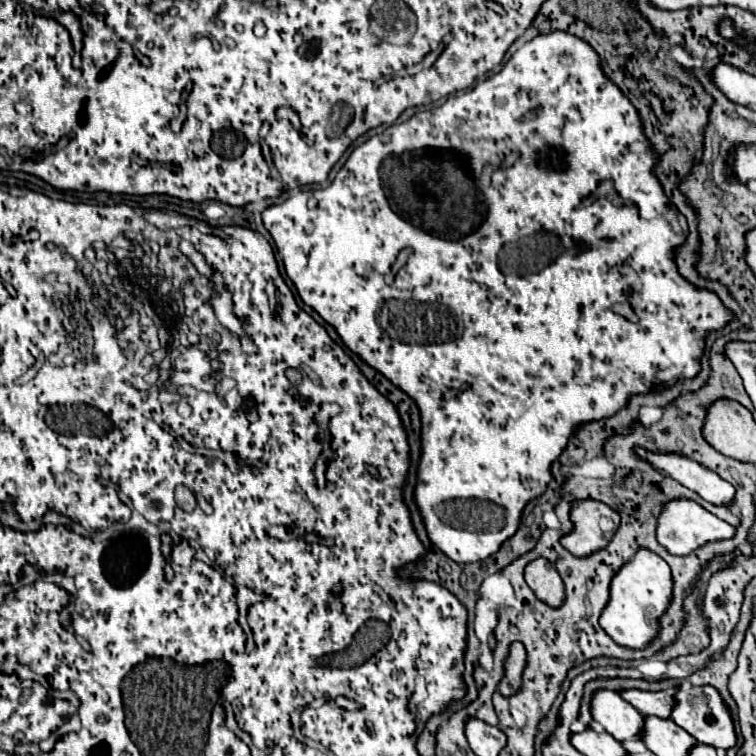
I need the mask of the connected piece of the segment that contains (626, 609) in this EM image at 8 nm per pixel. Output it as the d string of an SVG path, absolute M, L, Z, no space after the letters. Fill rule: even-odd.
M639 548L611 578L609 602L605 604L599 624L621 646L645 648L657 632L657 620L669 604L671 596L671 570L667 562L647 548Z

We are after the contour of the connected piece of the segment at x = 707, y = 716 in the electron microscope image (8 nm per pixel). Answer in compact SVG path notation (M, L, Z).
M699 686L689 692L677 690L675 694L675 706L671 710L671 720L681 726L685 732L689 732L697 742L713 746L713 748L731 748L735 746L735 730L733 722L729 718L727 706L723 704L719 692L713 686Z

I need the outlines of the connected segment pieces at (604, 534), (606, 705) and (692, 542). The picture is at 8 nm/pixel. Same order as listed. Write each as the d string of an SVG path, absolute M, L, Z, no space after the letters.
M571 500L569 518L573 530L563 534L559 542L573 556L587 556L599 550L619 526L619 514L595 500Z
M597 690L591 696L591 716L617 740L639 740L643 716L613 690Z
M685 496L663 502L659 518L657 518L657 542L661 546L665 546L671 554L677 554L677 556L689 554L695 548L703 546L705 542L731 538L733 534L735 534L735 530L731 524L727 524L725 520L719 520L715 514L705 510L701 504L697 504L695 500L689 500Z

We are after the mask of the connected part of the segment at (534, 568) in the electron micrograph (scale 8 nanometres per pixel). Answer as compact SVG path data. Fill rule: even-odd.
M539 556L525 566L525 582L531 586L531 590L537 594L537 598L547 602L549 606L563 604L561 576L557 574L555 566L547 558Z

